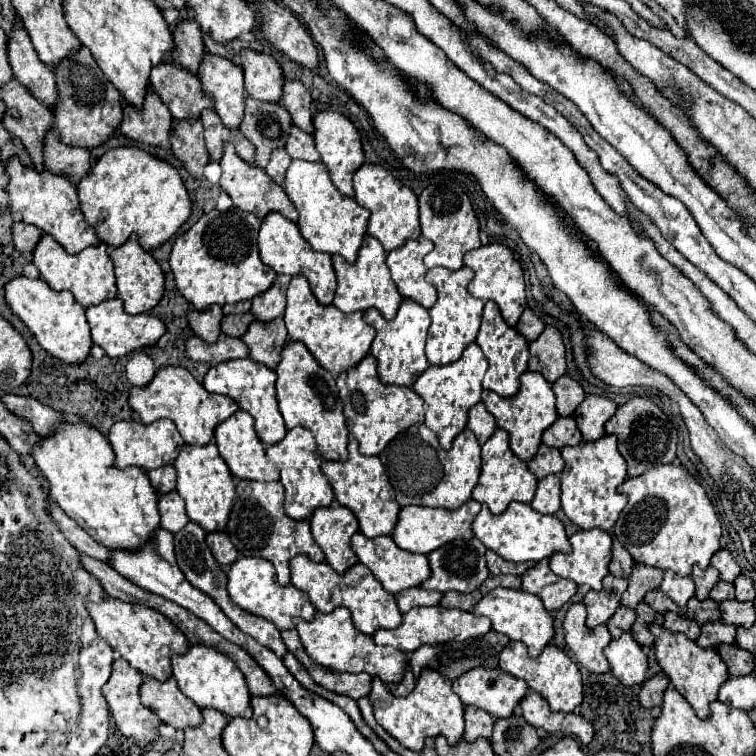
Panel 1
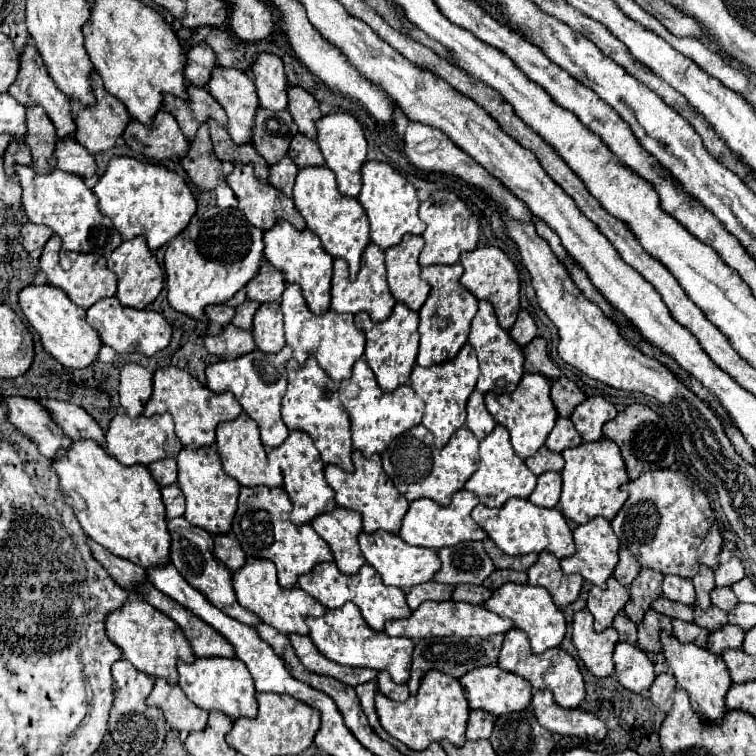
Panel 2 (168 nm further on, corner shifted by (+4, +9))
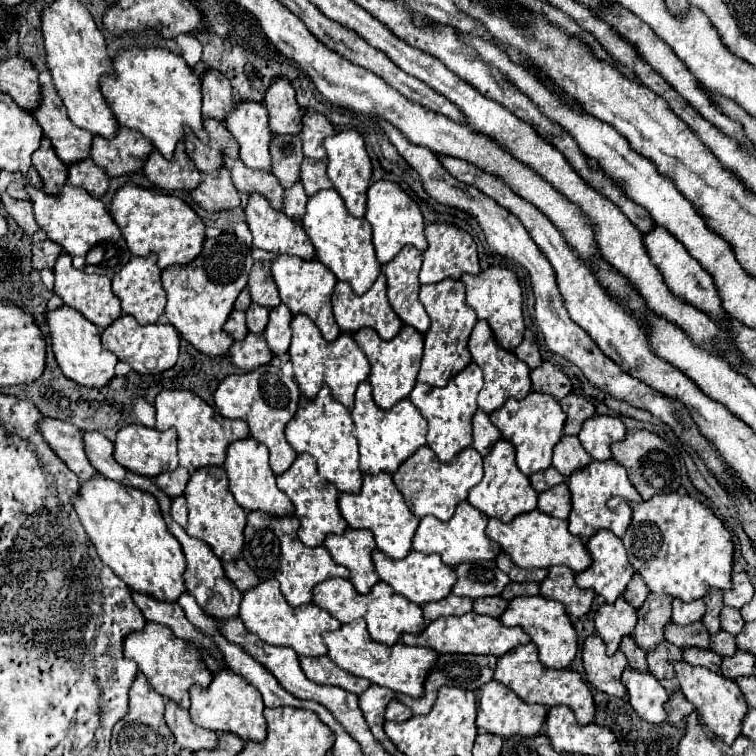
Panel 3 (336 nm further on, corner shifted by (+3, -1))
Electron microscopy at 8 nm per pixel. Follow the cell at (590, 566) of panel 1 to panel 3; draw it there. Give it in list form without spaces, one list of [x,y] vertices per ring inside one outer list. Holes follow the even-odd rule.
[[[597,531],[585,547],[591,555],[591,565],[575,575],[577,587],[593,589],[605,601],[615,603],[635,571],[627,561],[623,541],[611,531]]]

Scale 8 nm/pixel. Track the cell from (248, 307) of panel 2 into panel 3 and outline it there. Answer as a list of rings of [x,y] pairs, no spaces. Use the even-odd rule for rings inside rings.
[[[253,303],[245,311],[245,315],[247,315],[247,329],[249,329],[249,333],[263,333],[265,323],[269,321],[269,309]]]

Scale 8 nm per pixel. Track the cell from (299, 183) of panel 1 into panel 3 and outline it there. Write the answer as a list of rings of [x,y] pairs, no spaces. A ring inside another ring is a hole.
[[[323,189],[309,197],[303,215],[303,229],[315,245],[317,259],[325,263],[339,281],[347,281],[357,295],[363,295],[373,285],[373,279],[381,273],[381,263],[375,259],[369,221],[349,215],[335,189]]]

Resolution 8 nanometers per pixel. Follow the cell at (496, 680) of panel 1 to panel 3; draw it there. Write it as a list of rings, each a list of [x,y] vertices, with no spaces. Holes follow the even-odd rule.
[[[491,679],[477,691],[477,729],[485,733],[493,733],[499,737],[509,737],[509,735],[537,735],[541,729],[541,723],[545,721],[547,709],[541,705],[531,705],[519,699],[509,687],[503,683]]]

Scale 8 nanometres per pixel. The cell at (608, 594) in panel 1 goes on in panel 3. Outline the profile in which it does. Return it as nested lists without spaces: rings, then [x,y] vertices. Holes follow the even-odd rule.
[[[619,597],[615,603],[603,603],[597,609],[593,621],[599,637],[607,645],[607,653],[613,655],[619,647],[621,637],[633,631],[637,623],[637,609]]]

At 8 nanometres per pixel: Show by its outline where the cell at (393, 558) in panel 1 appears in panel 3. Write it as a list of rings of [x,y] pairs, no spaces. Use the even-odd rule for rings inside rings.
[[[375,549],[371,553],[371,557],[373,557],[373,565],[379,573],[379,579],[385,581],[387,585],[391,585],[395,593],[407,597],[409,601],[413,601],[417,605],[423,605],[429,601],[439,601],[439,599],[447,597],[451,593],[453,583],[457,581],[455,569],[445,565],[439,555],[425,555],[425,553],[409,551],[409,555],[405,559],[391,559],[385,553],[381,553],[379,549]]]

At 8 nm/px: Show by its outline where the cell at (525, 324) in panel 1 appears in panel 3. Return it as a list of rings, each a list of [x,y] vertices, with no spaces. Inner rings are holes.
[[[531,329],[525,331],[525,337],[523,337],[521,345],[517,345],[517,349],[513,349],[513,353],[515,353],[521,361],[525,361],[531,369],[533,369],[533,367],[539,367],[541,355],[539,355],[539,347],[537,347],[537,343],[535,343],[535,335],[531,333]]]

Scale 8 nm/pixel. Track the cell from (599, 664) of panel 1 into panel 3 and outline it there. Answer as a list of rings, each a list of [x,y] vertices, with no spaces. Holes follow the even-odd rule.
[[[591,635],[583,643],[581,657],[587,679],[595,689],[613,697],[625,697],[625,687],[621,685],[621,671],[627,667],[627,659],[623,651],[617,651],[609,657],[601,637]]]

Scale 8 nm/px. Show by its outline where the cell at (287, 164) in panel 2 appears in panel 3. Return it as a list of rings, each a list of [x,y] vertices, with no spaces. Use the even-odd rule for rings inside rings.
[[[297,181],[293,187],[285,189],[285,201],[283,201],[283,211],[295,219],[297,223],[301,223],[301,217],[305,213],[305,203],[307,203],[307,195],[303,191],[303,185]]]

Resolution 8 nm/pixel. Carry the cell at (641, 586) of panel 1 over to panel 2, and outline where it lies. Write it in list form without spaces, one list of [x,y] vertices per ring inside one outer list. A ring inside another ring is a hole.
[[[642,569],[630,587],[630,601],[624,607],[624,613],[636,625],[644,619],[644,613],[650,609],[652,601],[662,597],[664,575],[654,569]]]

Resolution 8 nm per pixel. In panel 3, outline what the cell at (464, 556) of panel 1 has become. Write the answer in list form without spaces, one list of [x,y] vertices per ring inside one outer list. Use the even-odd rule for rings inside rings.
[[[465,561],[455,567],[457,583],[451,593],[461,597],[487,597],[499,595],[503,587],[509,583],[509,577],[497,569],[495,561]]]

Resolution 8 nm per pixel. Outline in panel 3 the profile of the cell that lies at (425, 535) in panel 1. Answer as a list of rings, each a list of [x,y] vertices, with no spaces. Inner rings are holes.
[[[461,501],[455,509],[455,515],[445,523],[439,521],[437,517],[423,517],[419,521],[419,527],[413,535],[413,549],[421,551],[421,553],[437,553],[441,555],[445,565],[459,565],[463,561],[473,561],[473,559],[495,559],[497,553],[501,551],[501,547],[497,543],[493,543],[491,539],[487,539],[485,535],[485,527],[487,527],[487,515],[481,513],[479,509],[475,509],[473,505],[469,505],[467,501]]]

